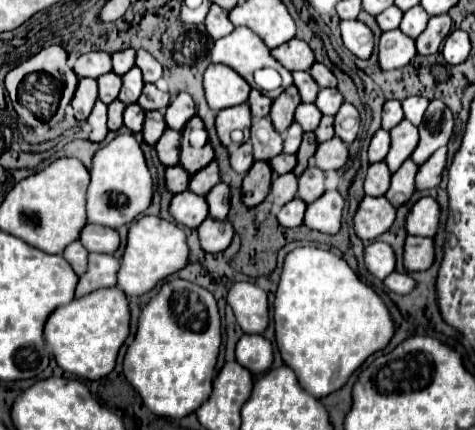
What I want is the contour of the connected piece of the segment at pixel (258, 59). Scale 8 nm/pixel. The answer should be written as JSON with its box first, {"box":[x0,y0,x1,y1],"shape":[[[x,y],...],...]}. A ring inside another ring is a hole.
{"box":[211,27,293,99],"shape":[[[235,27],[235,31],[227,37],[221,37],[215,41],[211,49],[211,61],[213,63],[225,63],[229,67],[235,67],[235,71],[251,85],[255,87],[253,73],[263,67],[273,67],[283,77],[281,89],[273,91],[273,99],[287,89],[293,83],[291,71],[287,71],[277,59],[273,59],[271,49],[263,43],[263,39],[253,33],[249,27]]]}

